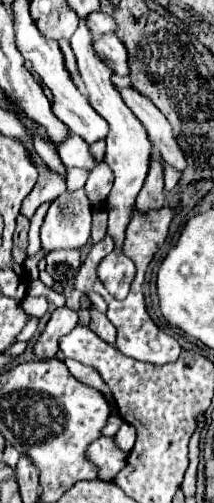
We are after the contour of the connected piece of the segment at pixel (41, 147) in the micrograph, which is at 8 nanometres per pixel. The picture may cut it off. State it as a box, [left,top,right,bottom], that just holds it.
[33,134,65,179]

